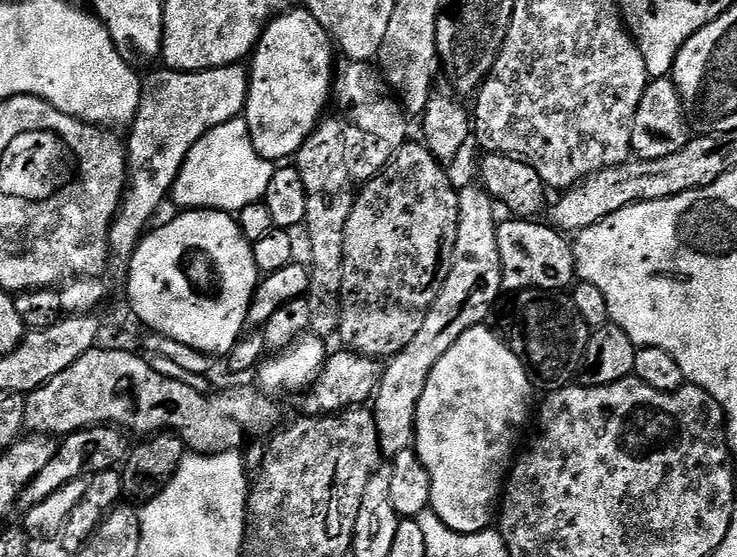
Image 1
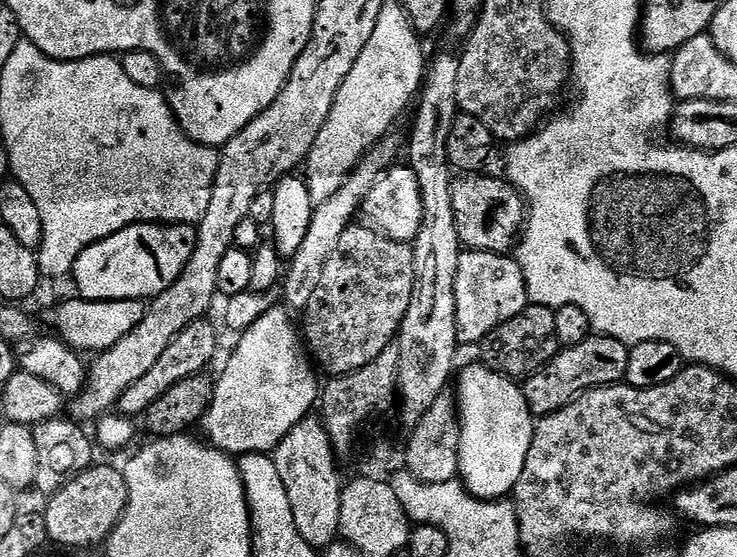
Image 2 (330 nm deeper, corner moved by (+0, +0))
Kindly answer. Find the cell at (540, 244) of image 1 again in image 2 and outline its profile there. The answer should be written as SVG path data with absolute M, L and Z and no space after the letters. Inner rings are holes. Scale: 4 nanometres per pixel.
M461 251L458 274L454 282L456 303L456 339L461 345L479 345L502 322L527 308L528 287L520 270L520 263L511 255L499 252ZM512 259L512 260L511 260Z

